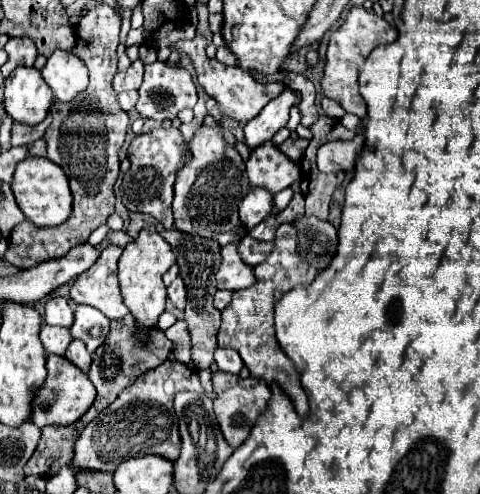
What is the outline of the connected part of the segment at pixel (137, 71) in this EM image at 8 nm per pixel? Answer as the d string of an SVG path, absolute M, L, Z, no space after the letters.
M137 59L137 61L131 63L129 69L117 73L117 77L113 79L113 89L117 93L139 89L141 87L141 81L143 81L143 63Z

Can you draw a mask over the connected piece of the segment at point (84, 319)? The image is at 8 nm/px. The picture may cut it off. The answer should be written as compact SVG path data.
M89 305L75 307L75 323L71 327L71 335L75 339L81 339L87 345L89 353L93 353L99 345L103 345L107 331L109 331L109 319L103 313L99 313Z

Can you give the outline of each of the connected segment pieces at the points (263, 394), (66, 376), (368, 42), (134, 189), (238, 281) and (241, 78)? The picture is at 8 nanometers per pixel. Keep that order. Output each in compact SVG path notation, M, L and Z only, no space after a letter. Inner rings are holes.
M223 371L213 373L211 381L213 381L213 393L215 393L213 403L215 403L215 415L217 415L219 427L225 435L227 443L233 449L237 449L247 439L247 435L249 435L251 427L255 425L259 413L267 405L267 399L271 397L271 391L269 391L267 383L261 381L261 379L255 379L255 377L241 379L239 375L231 375L231 373L223 373Z
M49 355L47 357L47 371L49 371L47 381L45 381L43 389L37 393L35 401L33 401L33 417L31 417L31 421L37 427L71 425L71 423L79 421L87 413L89 405L95 401L93 383L71 361L67 361L65 357L59 357L59 355Z
M351 7L347 13L345 23L331 33L329 45L327 45L327 55L325 55L325 69L323 69L323 79L321 79L321 89L323 95L337 101L345 113L353 113L361 119L365 119L367 105L361 97L359 91L353 91L353 85L357 85L359 71L367 59L367 55L383 45L383 43L393 43L397 39L397 29L389 25L383 17L377 17L373 11L367 11L363 7Z
M155 129L151 133L139 135L133 139L129 147L131 169L123 175L123 205L133 213L147 213L163 223L165 229L173 225L171 201L173 201L173 183L179 171L179 163L183 163L183 155L187 155L187 143L179 129Z
M229 243L221 249L221 267L215 275L217 279L217 289L227 289L227 291L239 291L245 287L251 287L255 283L253 269L243 265L239 259L239 253L235 251L235 243Z
M197 33L195 39L191 39L191 41L179 41L179 43L175 43L173 47L179 49L181 53L189 55L189 59L191 59L193 65L195 65L199 85L205 89L207 95L211 95L211 97L221 105L221 111L223 111L227 117L233 117L233 119L237 119L237 121L247 123L249 119L257 117L257 115L261 113L261 109L285 89L285 85L279 83L279 81L277 81L277 83L269 83L269 85L261 85L261 83L253 81L253 77L251 77L247 71L243 71L243 69L239 69L239 67L227 67L227 65L219 63L217 59L209 59L206 53L207 45L208 42L203 39L203 36Z

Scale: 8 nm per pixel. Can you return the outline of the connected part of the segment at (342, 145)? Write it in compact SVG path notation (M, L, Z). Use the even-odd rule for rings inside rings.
M357 135L351 141L329 141L317 151L317 167L323 173L351 173L355 159L363 147L363 137Z

